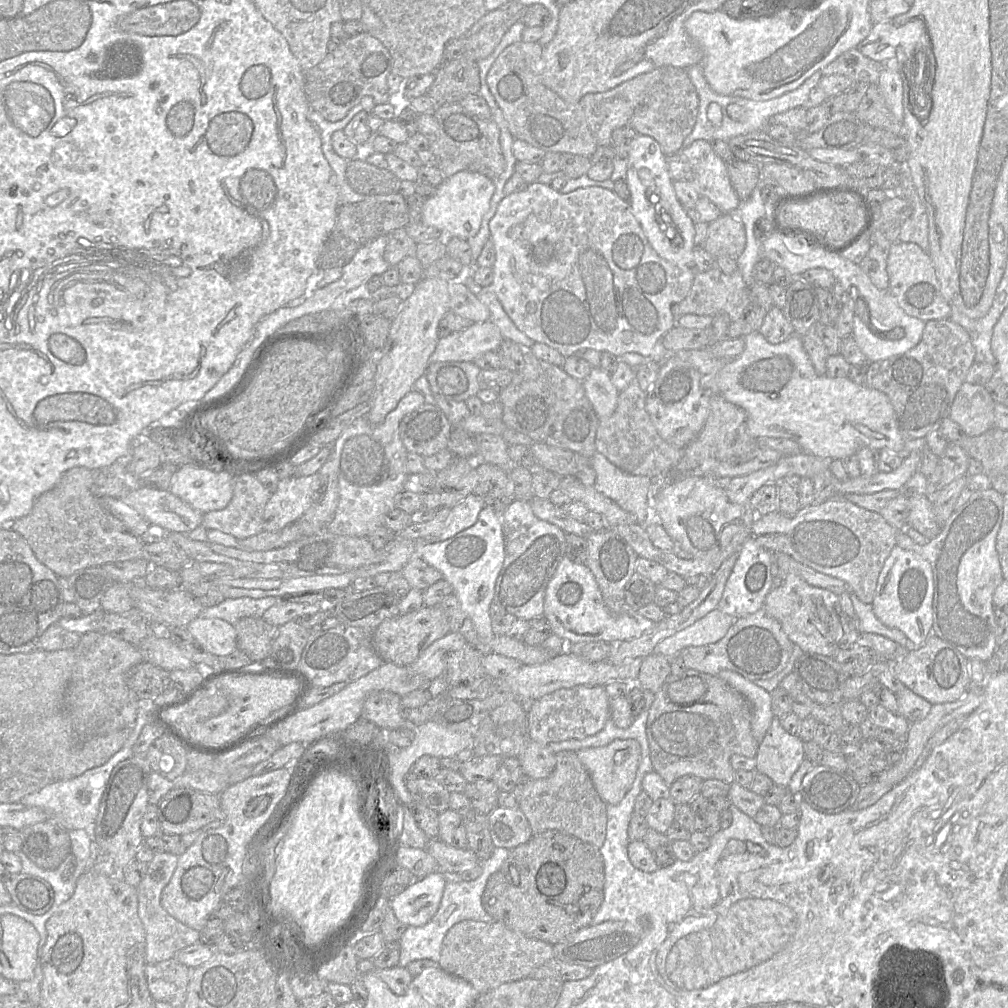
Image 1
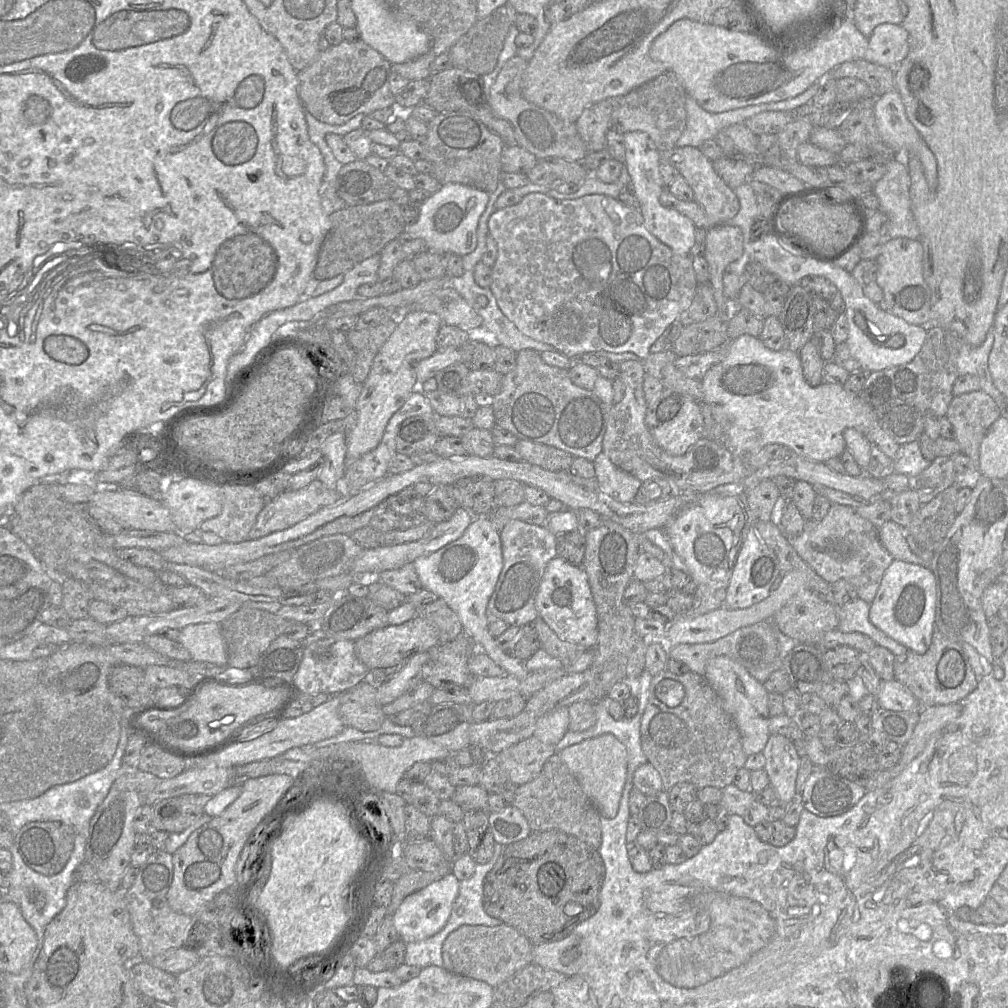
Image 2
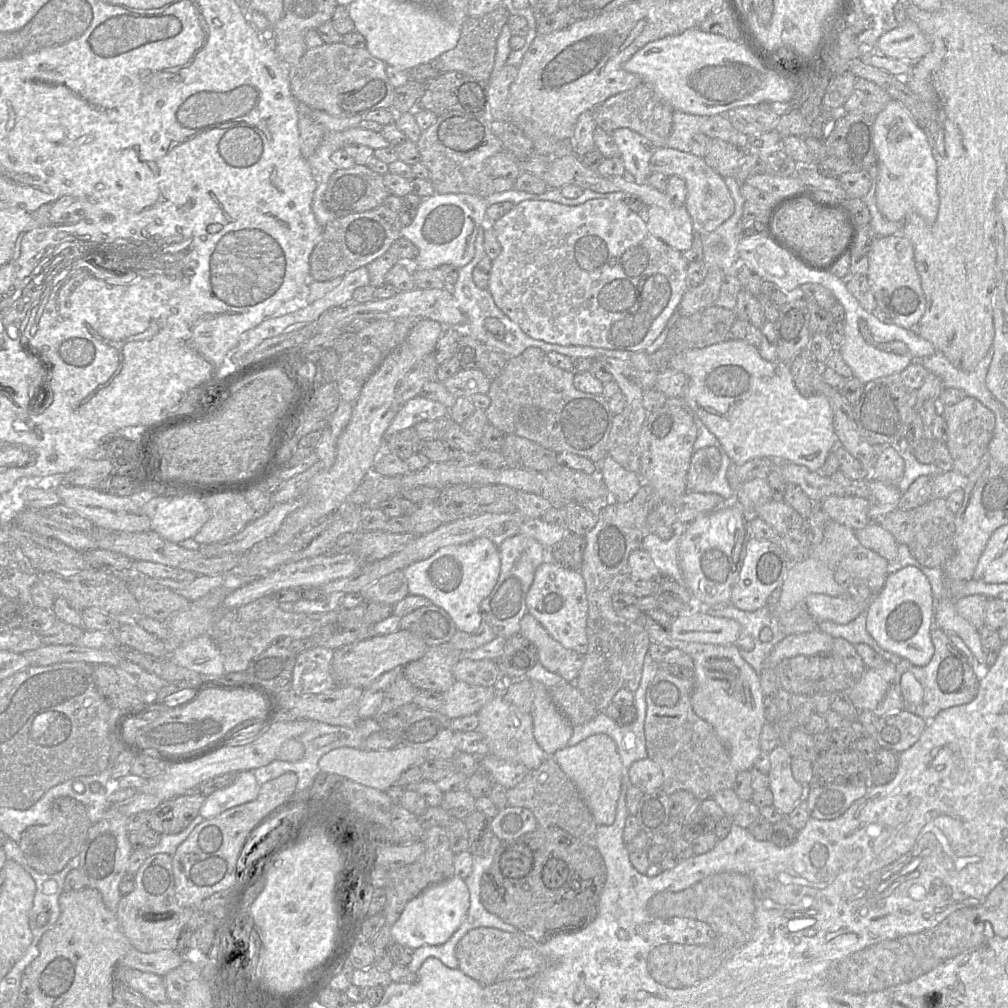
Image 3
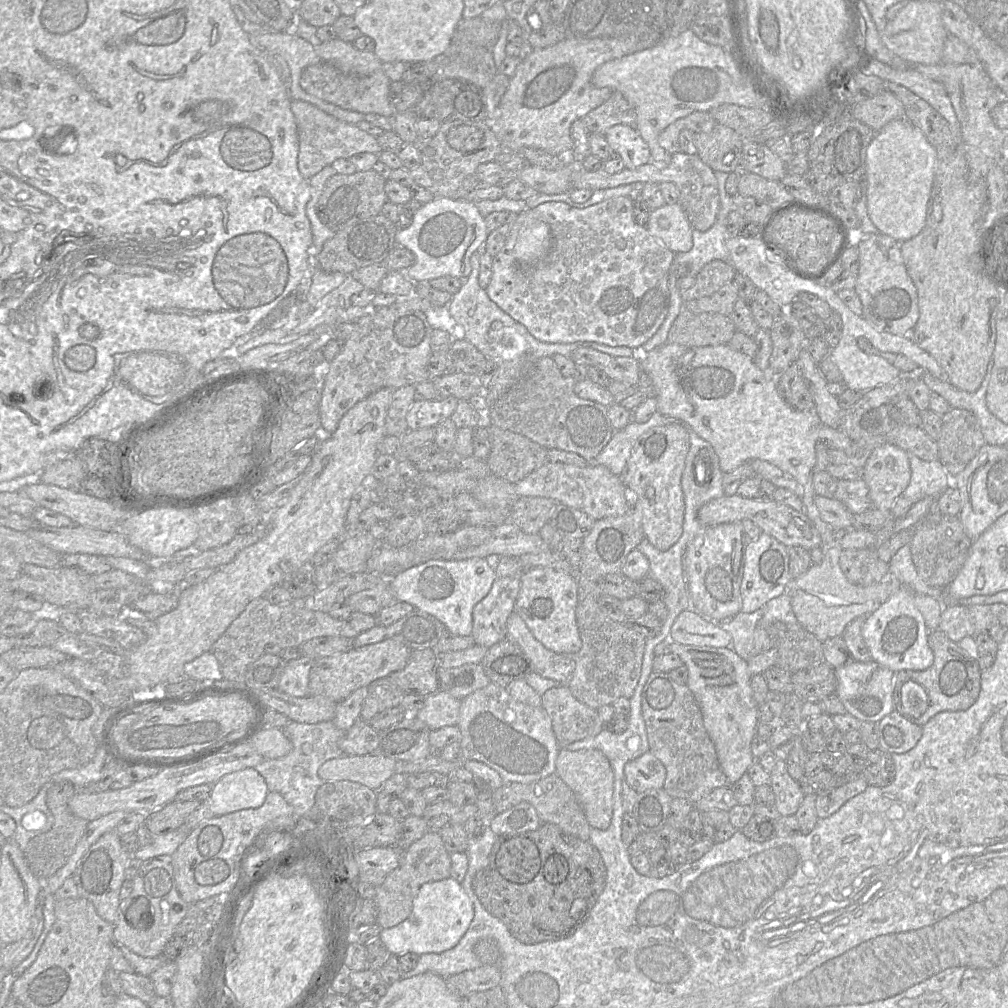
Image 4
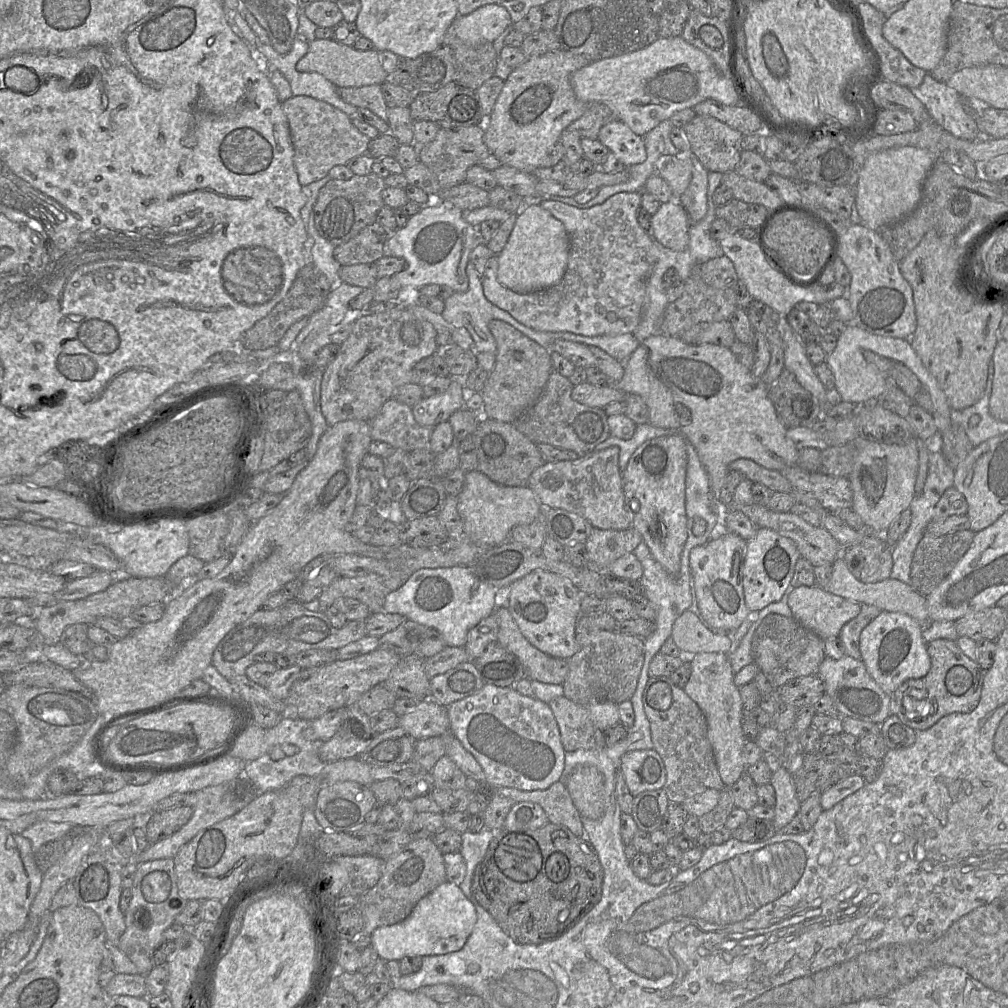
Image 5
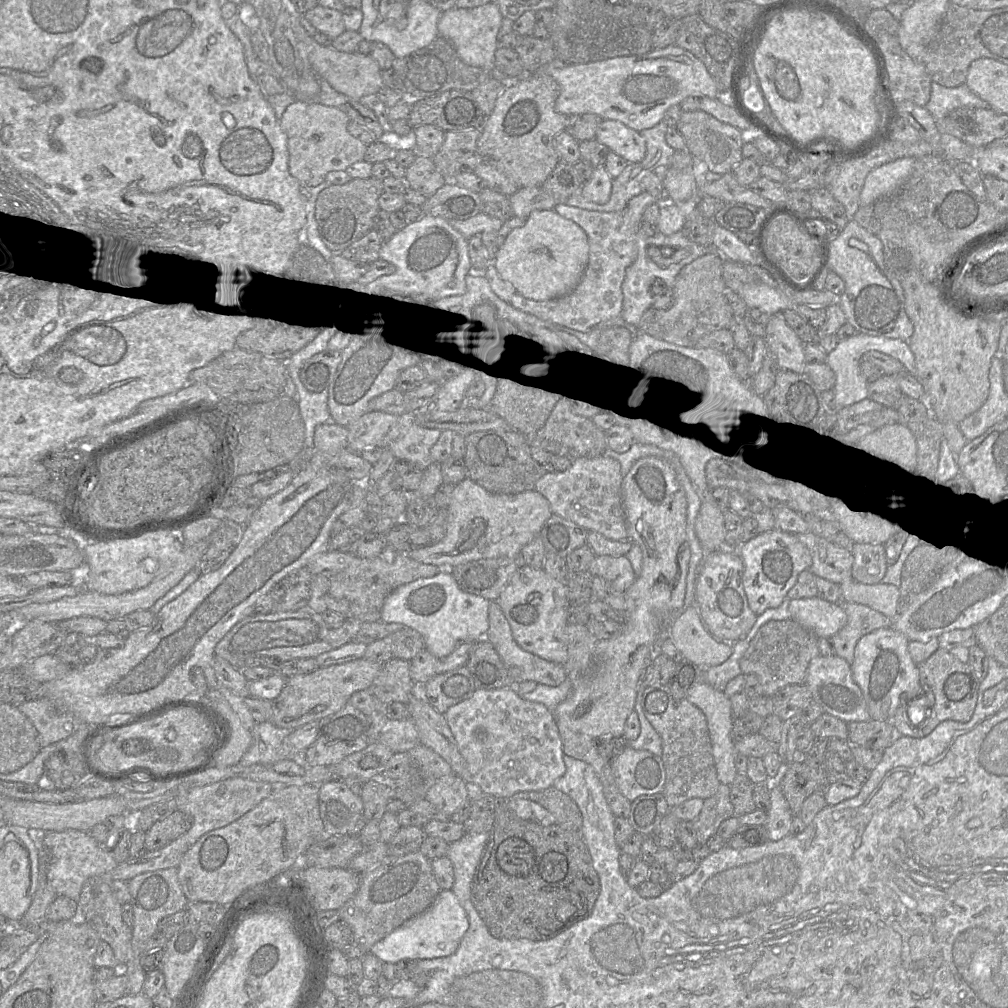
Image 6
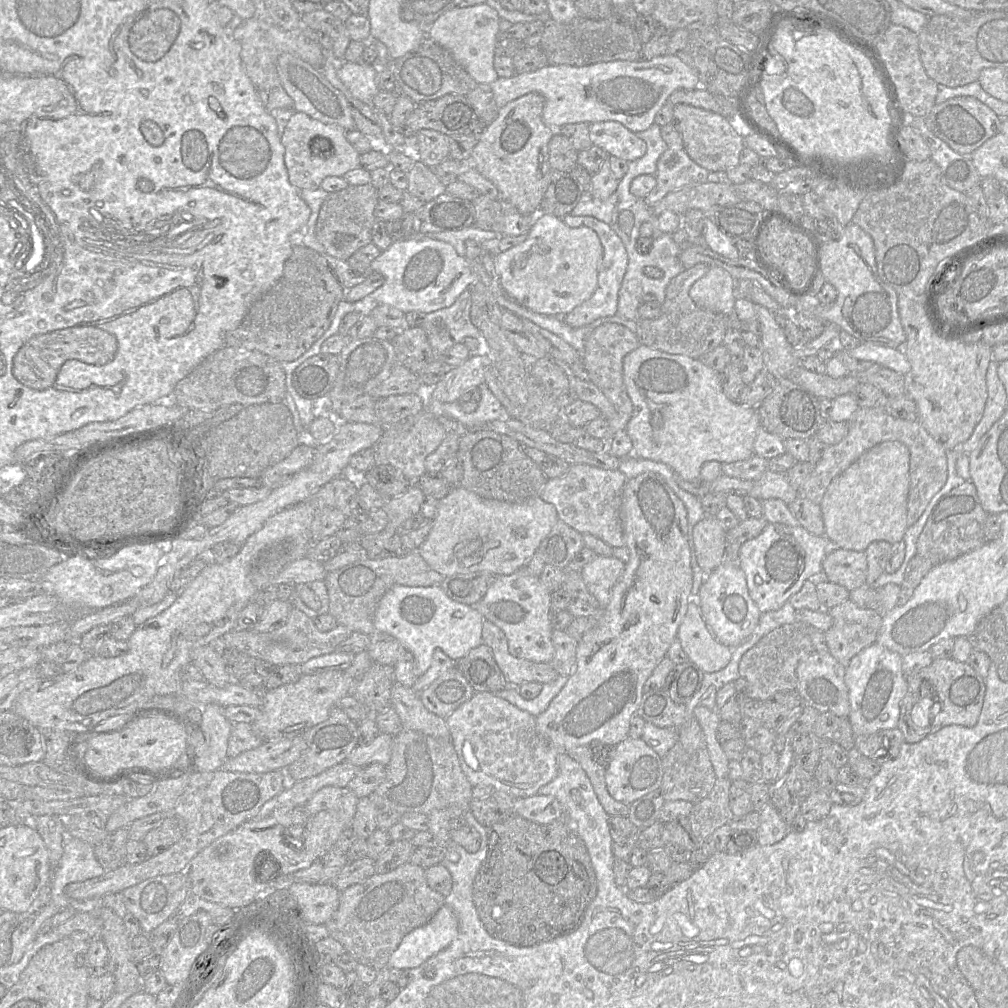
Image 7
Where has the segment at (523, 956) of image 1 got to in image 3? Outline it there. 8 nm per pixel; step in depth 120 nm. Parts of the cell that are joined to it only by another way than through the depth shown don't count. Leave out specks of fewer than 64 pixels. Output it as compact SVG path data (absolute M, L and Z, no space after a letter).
M492 927L468 931L455 947L458 969L468 977L487 986L495 983L505 966L521 950L518 940L510 933Z

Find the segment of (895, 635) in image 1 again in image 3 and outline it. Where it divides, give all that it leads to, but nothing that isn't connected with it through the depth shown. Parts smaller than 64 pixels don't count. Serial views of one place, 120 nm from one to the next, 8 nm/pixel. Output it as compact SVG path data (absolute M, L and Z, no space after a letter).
M868 610L863 611L859 616L847 624L837 624L832 621L819 621L818 629L831 635L833 638L843 638L853 645L866 644L873 648L884 659L897 664L902 659L898 655L882 649L870 635L866 627Z

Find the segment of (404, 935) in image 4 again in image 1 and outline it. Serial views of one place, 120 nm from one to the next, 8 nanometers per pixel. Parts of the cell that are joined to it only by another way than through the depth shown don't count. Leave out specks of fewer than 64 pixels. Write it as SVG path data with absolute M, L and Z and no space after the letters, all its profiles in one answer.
M434 871L390 900L396 918L407 926L423 926L437 912L447 875Z

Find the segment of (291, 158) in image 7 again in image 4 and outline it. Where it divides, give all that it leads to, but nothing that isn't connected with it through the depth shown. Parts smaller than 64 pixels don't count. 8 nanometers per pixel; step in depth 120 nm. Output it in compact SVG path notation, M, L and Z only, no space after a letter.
M292 100L290 107L295 117L299 140L298 169L305 179L310 179L337 159L349 159L358 153L382 152L376 137L361 130L355 124L341 121L305 101Z

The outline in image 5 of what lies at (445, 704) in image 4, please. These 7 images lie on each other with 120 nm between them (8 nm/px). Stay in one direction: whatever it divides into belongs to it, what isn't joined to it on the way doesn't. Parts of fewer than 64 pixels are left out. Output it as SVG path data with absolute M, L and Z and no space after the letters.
M430 699L419 701L414 710L399 717L398 725L416 741L445 735L450 731L447 706Z

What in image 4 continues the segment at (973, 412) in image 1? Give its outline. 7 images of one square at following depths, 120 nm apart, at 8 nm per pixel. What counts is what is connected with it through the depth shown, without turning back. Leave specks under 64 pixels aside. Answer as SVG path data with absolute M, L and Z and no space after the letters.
M951 408L942 416L938 458L951 478L961 473L986 444L976 416L965 409Z

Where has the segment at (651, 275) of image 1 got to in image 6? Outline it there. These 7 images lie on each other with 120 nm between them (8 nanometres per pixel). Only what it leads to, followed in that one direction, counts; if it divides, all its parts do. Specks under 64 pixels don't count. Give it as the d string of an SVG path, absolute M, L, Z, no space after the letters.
M643 191L633 197L620 212L587 211L558 204L554 211L563 218L578 224L586 233L589 243L589 260L576 288L569 294L546 301L534 301L520 295L509 283L501 279L494 264L484 270L484 277L492 291L514 309L530 314L542 321L562 325L581 333L592 331L605 321L621 317L623 308L622 283L627 268L637 258L636 235L642 223L645 209L657 200Z

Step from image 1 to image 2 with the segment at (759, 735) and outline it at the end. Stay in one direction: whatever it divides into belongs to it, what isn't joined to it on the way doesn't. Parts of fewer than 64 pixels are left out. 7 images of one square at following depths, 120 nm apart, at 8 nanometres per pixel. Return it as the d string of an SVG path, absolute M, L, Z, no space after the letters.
M725 655L715 656L707 662L704 677L720 697L724 710L735 722L744 753L750 756L762 752L770 737L769 692L764 683L756 680L743 665Z

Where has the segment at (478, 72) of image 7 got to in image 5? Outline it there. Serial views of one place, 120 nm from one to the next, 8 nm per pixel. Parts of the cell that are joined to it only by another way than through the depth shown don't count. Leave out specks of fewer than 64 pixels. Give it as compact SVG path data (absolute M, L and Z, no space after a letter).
M489 4L468 15L458 15L451 27L467 45L493 43L512 24L510 14L501 4Z

